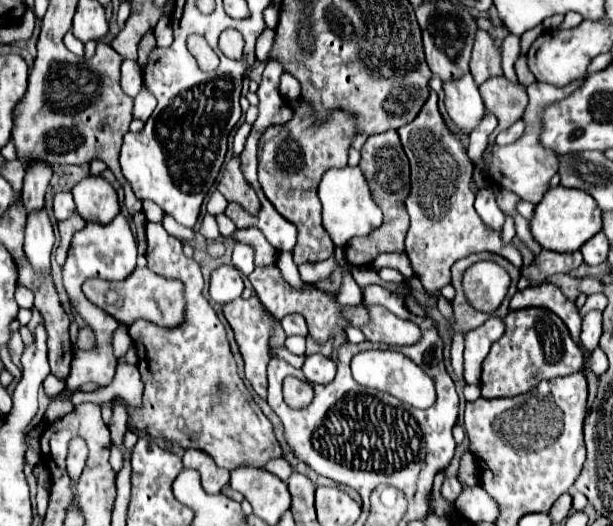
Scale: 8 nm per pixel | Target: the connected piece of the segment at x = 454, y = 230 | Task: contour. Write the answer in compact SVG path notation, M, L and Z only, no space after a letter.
M430 92L430 98L422 106L418 118L402 126L398 134L412 168L410 194L406 198L406 208L410 214L406 254L414 274L422 280L424 290L434 294L448 286L452 264L474 252L488 250L500 254L520 268L522 256L518 248L514 244L504 244L502 232L488 230L474 210L474 190L470 186L474 164L458 136L448 130L444 118L440 116L436 92Z

